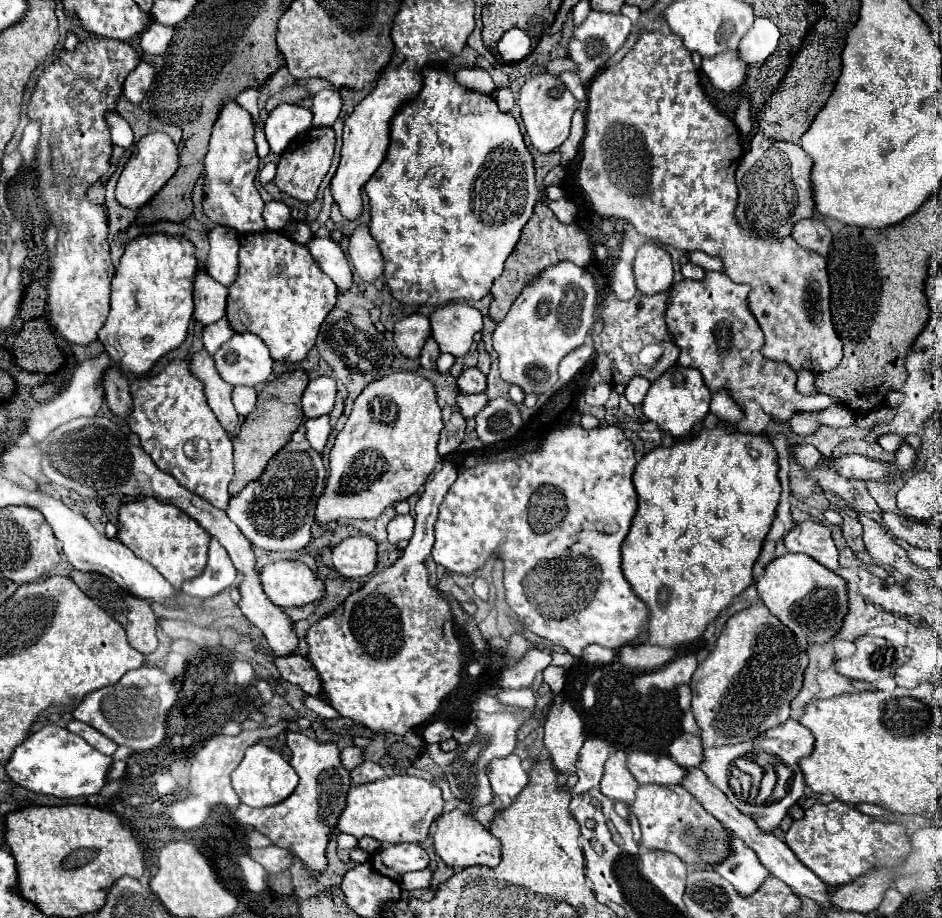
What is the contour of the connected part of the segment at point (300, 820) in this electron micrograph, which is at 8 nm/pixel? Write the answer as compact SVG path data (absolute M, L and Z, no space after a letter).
M301 732L287 734L287 746L291 748L291 766L299 776L299 786L295 788L293 796L283 800L273 808L249 808L241 804L235 812L235 820L239 824L251 824L261 834L269 836L275 846L291 850L303 864L315 872L325 870L325 846L327 838L335 828L337 814L345 808L345 796L351 786L349 772L341 764L341 750L335 742L319 742L307 738Z

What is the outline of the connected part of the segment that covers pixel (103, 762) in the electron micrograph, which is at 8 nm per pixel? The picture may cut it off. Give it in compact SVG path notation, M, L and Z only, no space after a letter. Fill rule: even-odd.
M49 724L39 732L33 732L23 744L19 744L5 764L5 772L21 788L37 794L51 794L57 798L77 798L97 794L105 784L111 758L95 750L81 736L69 732L63 726Z

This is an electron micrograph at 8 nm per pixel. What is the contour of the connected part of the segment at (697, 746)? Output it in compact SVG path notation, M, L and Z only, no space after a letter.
M683 732L681 736L677 736L669 748L667 748L669 756L685 768L697 768L701 764L701 756L703 756L703 748L701 748L701 738L697 734L687 734Z

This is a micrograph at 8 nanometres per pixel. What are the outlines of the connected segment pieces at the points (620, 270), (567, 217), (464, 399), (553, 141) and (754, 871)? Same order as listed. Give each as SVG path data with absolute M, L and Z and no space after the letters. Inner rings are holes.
M617 262L613 266L611 288L619 300L631 300L635 296L635 282L633 282L633 268L627 262Z
M561 198L557 202L551 202L551 200L545 200L545 204L553 210L553 214L561 220L561 222L573 222L575 218L575 212L577 212L577 206L567 200L567 198Z
M455 388L455 396L457 396L457 406L459 406L459 410L461 410L461 414L465 418L473 418L489 400L485 392L481 392L481 394L465 394L459 388Z
M541 72L541 74L529 78L521 86L521 90L519 90L519 108L521 108L521 118L525 122L531 144L539 152L553 152L569 138L571 116L577 108L577 100L557 76L553 76L549 72Z
M729 830L729 856L713 864L713 870L729 880L739 894L753 894L769 872L759 862L757 854Z

